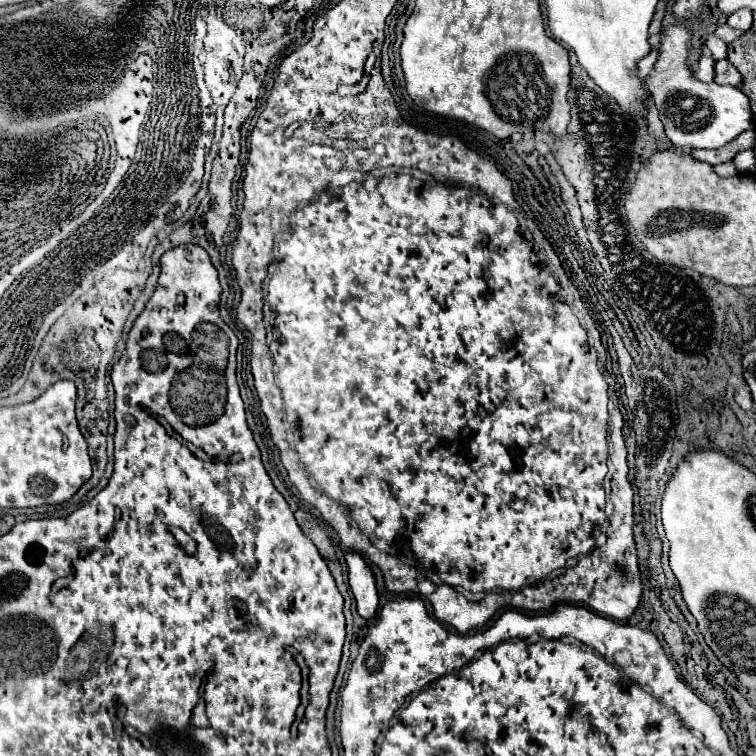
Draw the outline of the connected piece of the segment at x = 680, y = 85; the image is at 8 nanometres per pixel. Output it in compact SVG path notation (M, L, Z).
M676 21L674 25L662 29L650 39L652 49L658 53L658 59L646 77L646 87L660 113L666 135L676 147L718 149L740 133L754 129L754 117L748 97L740 89L730 91L730 87L718 83L704 83L694 75L694 71L688 67L692 35L694 31L690 27Z

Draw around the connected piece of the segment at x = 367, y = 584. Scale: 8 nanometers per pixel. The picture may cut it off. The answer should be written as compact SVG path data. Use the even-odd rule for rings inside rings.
M348 553L346 563L348 563L348 583L356 597L358 613L364 619L374 619L378 611L378 591L376 591L374 575L368 563L364 561L364 557L358 553Z

